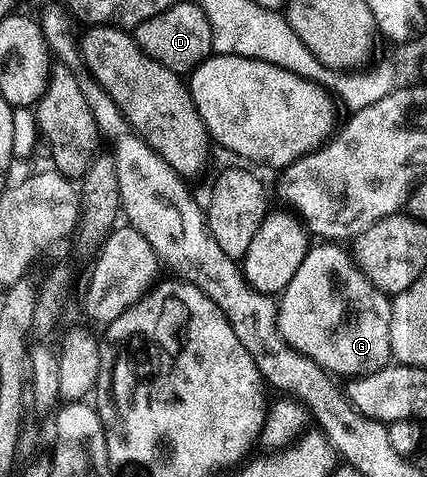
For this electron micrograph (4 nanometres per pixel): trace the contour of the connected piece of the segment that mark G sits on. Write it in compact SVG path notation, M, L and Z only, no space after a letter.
M321 241L310 246L303 265L285 286L277 304L277 328L291 350L310 359L334 377L370 375L391 359L393 304L357 267L344 246Z

